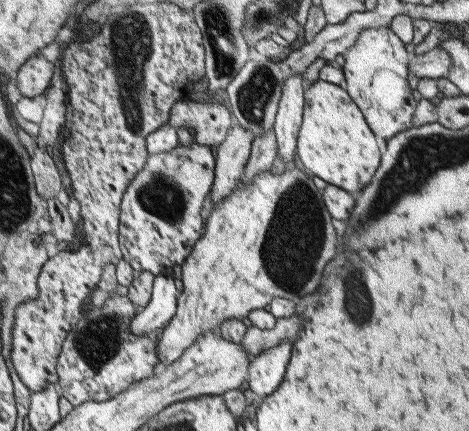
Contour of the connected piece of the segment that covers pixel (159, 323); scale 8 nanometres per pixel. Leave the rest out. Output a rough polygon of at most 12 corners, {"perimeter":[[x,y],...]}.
{"perimeter":[[155,276],[152,299],[131,322],[136,336],[159,333],[177,311],[173,276]]}

